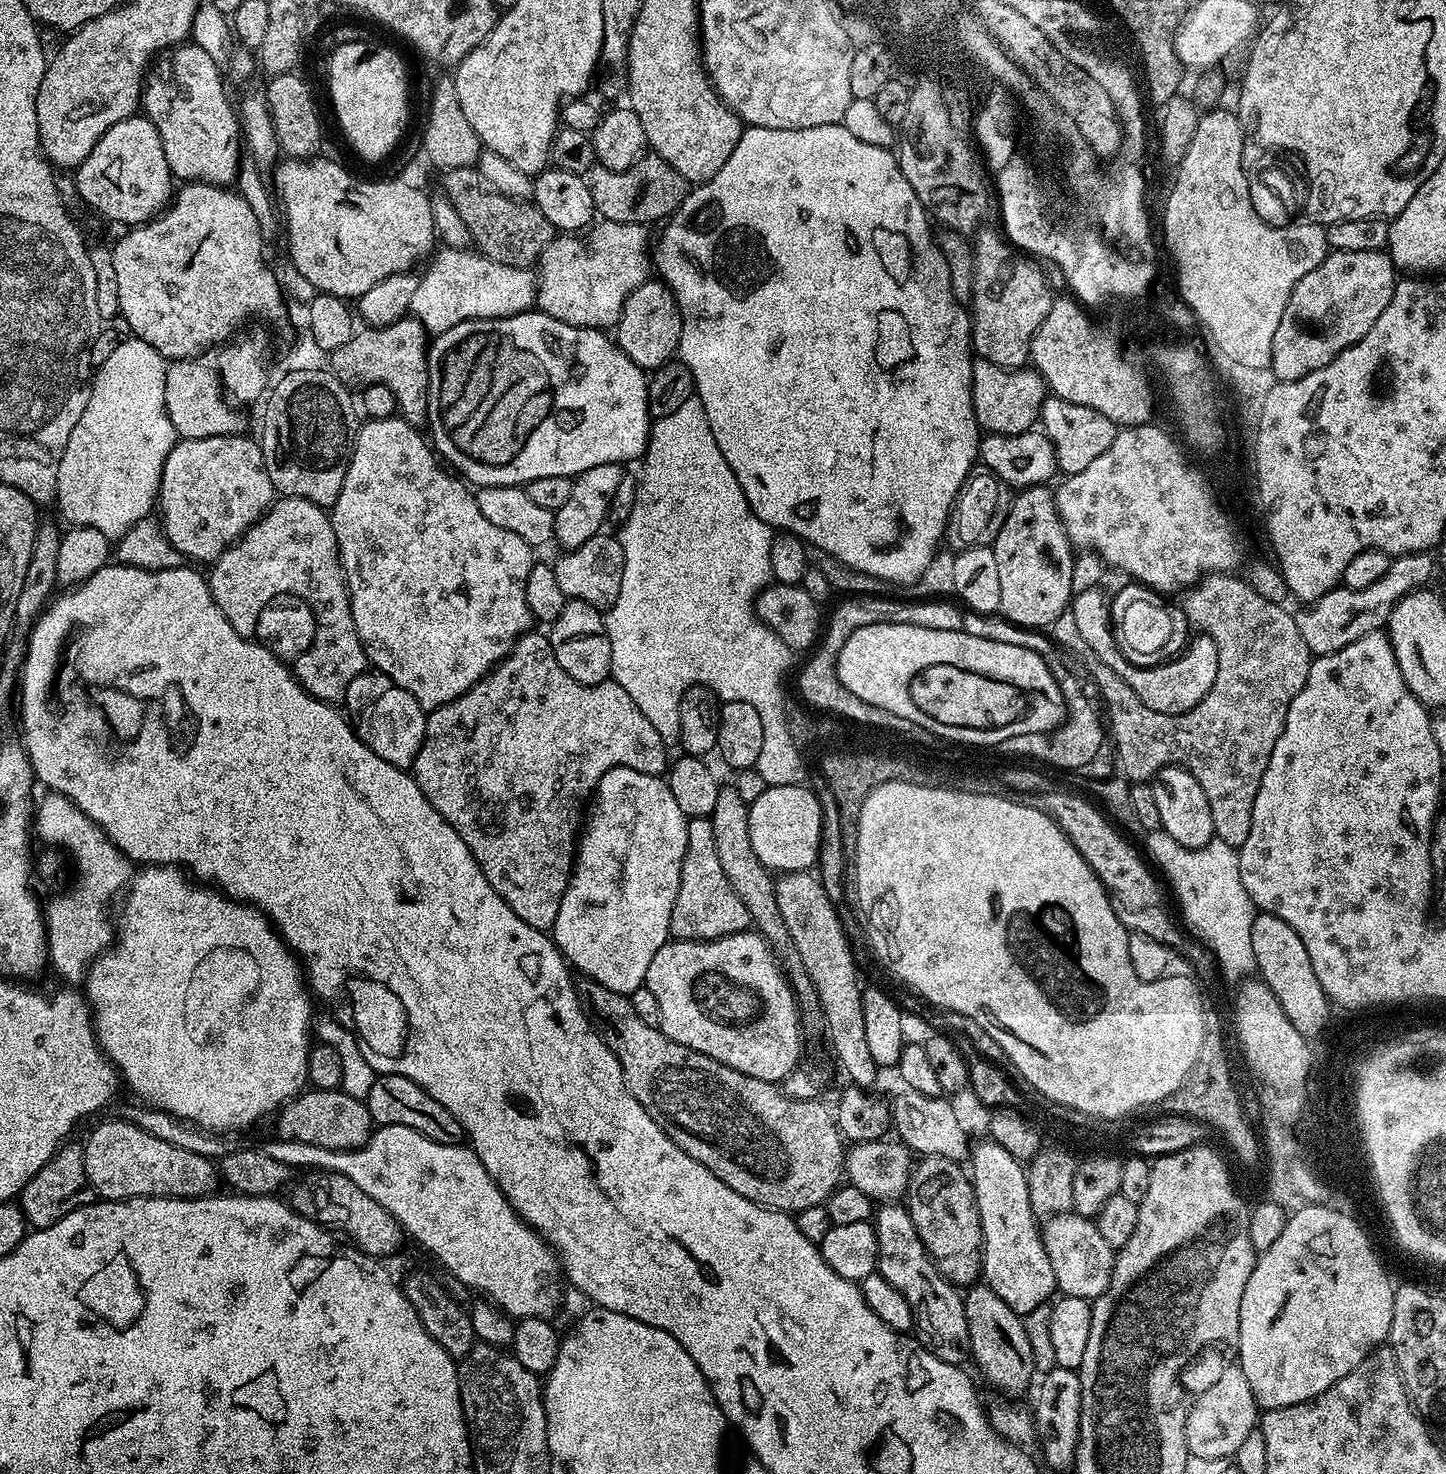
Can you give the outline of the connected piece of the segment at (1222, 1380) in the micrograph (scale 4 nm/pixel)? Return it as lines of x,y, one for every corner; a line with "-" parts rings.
1238,1366
1228,1368
1200,1397
1196,1400
1196,1405
1188,1408
1188,1426
1186,1429
1186,1439
1188,1451
1198,1458
1232,1458
1246,1436
1257,1427
1258,1405
1254,1394
1250,1390
1250,1382
1246,1382
1246,1374

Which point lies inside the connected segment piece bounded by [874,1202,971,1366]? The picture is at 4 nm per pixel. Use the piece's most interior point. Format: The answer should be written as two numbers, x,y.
938,1308

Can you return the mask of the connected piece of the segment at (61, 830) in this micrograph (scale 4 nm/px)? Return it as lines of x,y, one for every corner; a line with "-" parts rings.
49,791
47,794
48,796
44,796
38,803
35,805
34,808
34,832
37,837
40,836
42,839
45,840
45,845
51,846
53,849
59,850
61,853
66,854
68,852
67,859
70,861
72,859
72,864
76,867
76,885
73,886
69,892
64,892
61,896
56,897
54,900
50,901
49,904
46,904
46,911
44,913
44,926
48,930
48,959
50,961
50,968
53,968
54,971
57,972
58,975
64,979
64,982
67,982
69,985
76,986
81,983
87,977
88,968
97,960
98,957
103,956
105,952
109,951
113,947
114,944
114,924
113,921
110,919
108,920
108,903
111,902
112,899
115,898
116,892
123,893
125,889
127,889
128,885
132,882
132,877
134,875
134,865
131,860
128,859
127,856
124,856
119,850
118,846
114,846
114,842
110,839
105,832
102,831
97,824
95,824
92,819
85,814
82,810
78,810
78,806
71,800
70,798
66,798
63,792
54,792

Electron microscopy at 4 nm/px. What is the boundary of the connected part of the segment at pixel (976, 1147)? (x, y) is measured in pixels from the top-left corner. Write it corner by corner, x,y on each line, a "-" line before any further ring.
991,1138
971,1145
971,1160
970,1179
984,1239
982,1276
994,1293
1023,1318
1030,1310
1049,1303
1052,1292
1057,1291
1054,1266
1050,1266
1041,1229
1032,1214
1028,1174
1021,1161
1015,1160

